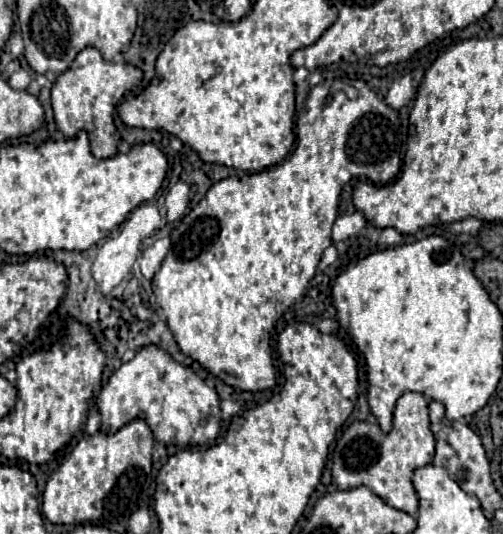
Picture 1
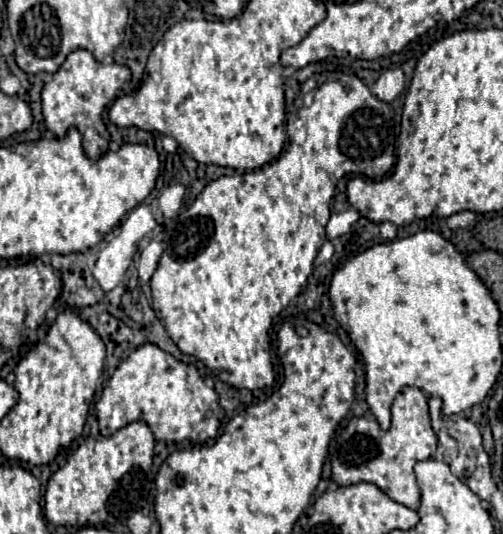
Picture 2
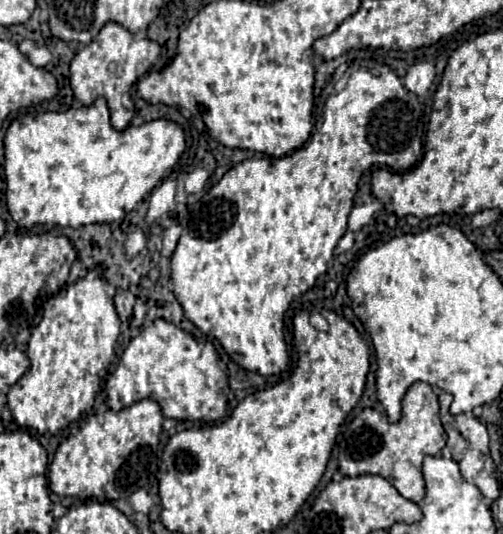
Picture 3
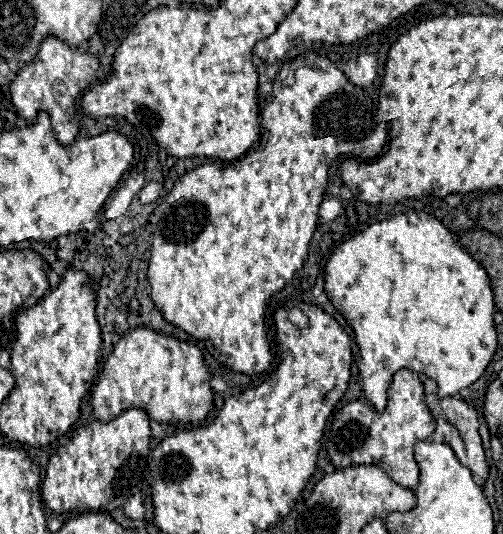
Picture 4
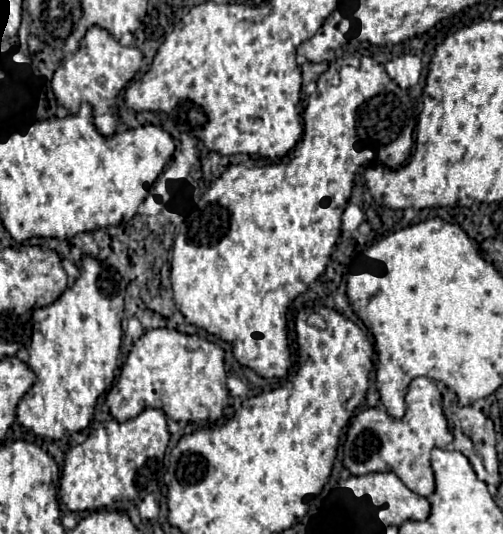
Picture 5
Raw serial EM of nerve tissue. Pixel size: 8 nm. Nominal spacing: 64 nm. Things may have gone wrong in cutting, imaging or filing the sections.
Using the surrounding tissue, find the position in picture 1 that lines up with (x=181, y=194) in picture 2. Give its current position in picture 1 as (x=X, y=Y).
(x=186, y=191)

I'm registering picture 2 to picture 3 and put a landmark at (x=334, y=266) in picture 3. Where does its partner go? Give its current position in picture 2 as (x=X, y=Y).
(x=313, y=274)

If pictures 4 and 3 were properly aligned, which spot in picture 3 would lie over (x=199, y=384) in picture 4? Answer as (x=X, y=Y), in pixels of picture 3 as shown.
(x=212, y=379)

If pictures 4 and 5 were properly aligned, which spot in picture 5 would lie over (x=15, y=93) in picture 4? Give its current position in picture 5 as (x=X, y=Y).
(x=60, y=87)

